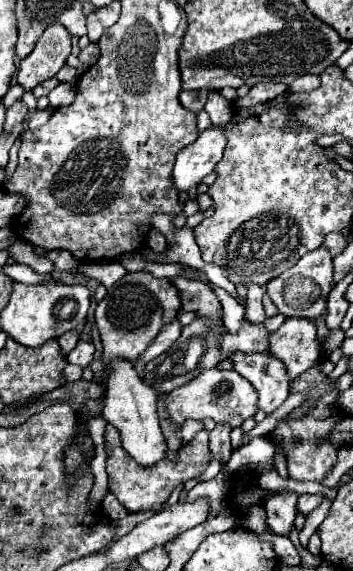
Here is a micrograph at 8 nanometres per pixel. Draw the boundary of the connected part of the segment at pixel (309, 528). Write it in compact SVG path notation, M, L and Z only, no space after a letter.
M325 500L325 504L321 504L317 510L313 510L309 516L307 516L307 520L305 520L305 524L303 524L303 528L301 528L301 532L299 532L299 542L301 542L301 546L307 550L307 544L309 544L309 538L317 532L317 528L319 528L319 524L325 520L325 516L329 514L329 508L331 508L331 504L329 504L329 500Z

